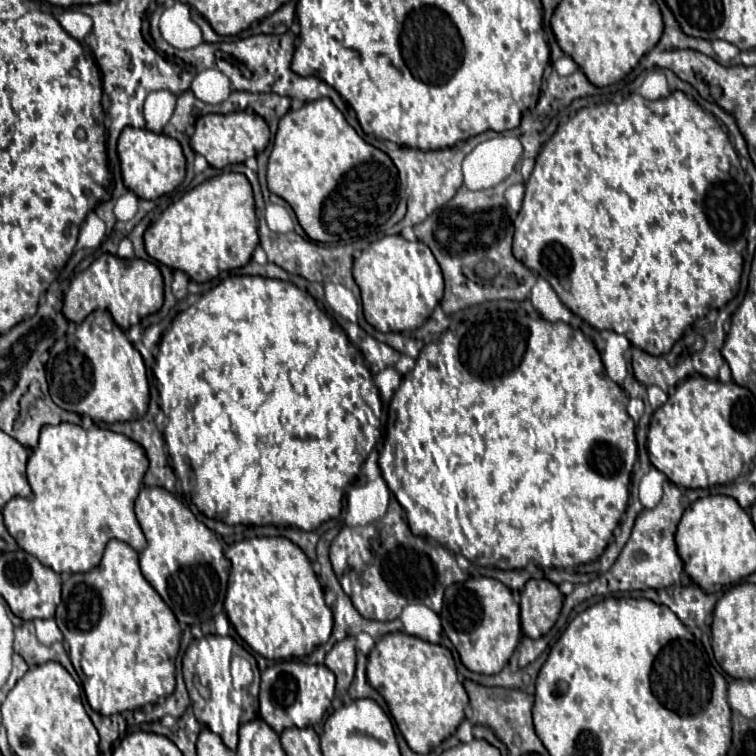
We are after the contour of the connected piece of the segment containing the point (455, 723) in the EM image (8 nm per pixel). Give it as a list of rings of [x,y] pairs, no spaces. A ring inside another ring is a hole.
[[[399,631],[383,635],[367,657],[367,681],[385,699],[399,733],[415,753],[427,755],[431,749],[439,747],[449,735],[455,733],[465,717],[465,705],[469,703],[467,693],[457,679],[457,667],[451,651],[439,643],[429,643]]]

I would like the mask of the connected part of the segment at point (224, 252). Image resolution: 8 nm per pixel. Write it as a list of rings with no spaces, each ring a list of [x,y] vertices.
[[[221,173],[221,175],[215,175],[213,179],[197,185],[195,189],[185,193],[177,203],[169,205],[161,213],[161,217],[145,231],[147,253],[171,269],[185,271],[197,283],[217,279],[225,271],[247,265],[257,243],[259,243],[259,233],[257,233],[253,191],[251,191],[249,179],[243,173]]]

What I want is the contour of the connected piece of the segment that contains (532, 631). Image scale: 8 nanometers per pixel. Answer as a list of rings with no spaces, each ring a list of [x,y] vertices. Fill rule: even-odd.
[[[529,579],[521,591],[521,631],[531,639],[545,635],[557,621],[563,595],[549,579]]]

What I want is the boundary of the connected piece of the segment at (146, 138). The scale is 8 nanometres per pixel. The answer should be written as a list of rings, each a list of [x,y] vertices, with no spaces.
[[[125,127],[117,141],[117,155],[119,155],[125,187],[141,199],[157,199],[165,193],[171,193],[185,177],[185,157],[181,145],[179,141],[163,133]]]

